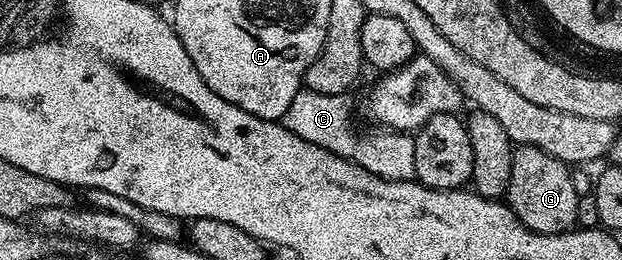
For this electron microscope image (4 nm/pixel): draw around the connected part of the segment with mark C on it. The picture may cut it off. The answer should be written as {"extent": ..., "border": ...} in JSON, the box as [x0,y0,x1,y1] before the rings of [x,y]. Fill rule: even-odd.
{"extent":[280,89,415,181],"border":[[[308,89],[295,93],[291,105],[287,105],[287,113],[280,123],[295,137],[303,137],[303,141],[311,141],[311,145],[319,145],[339,157],[349,159],[355,165],[367,169],[381,179],[391,181],[412,180],[415,176],[415,145],[413,135],[409,133],[383,133],[387,135],[369,135],[360,139],[349,128],[349,103],[345,95],[324,95]]]}

